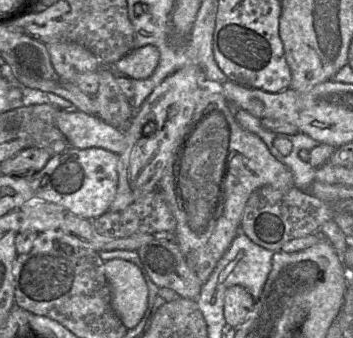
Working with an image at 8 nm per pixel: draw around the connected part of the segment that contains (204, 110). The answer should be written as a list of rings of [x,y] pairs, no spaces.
[[[205,81],[192,119],[159,183],[176,220],[174,241],[202,283],[240,232],[249,196],[262,186],[294,186],[292,173],[271,155],[260,137],[239,125],[218,86]]]

